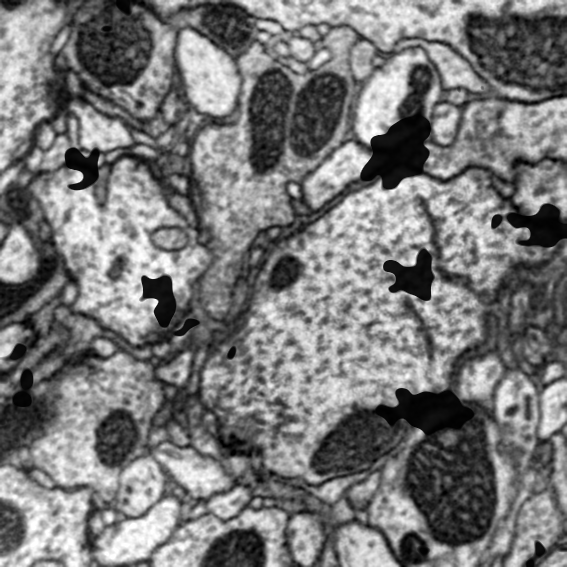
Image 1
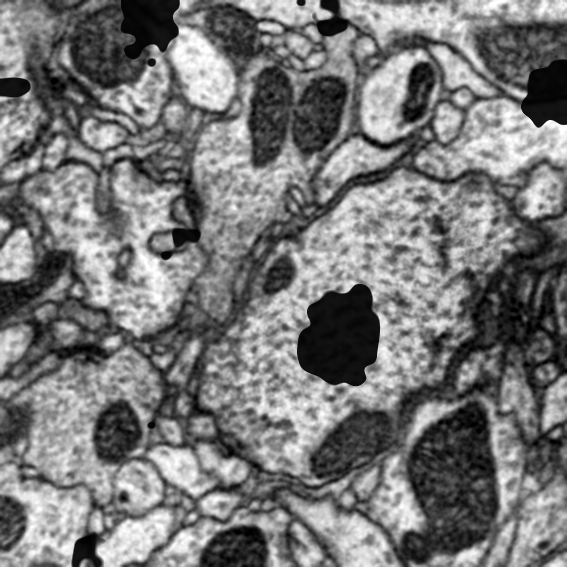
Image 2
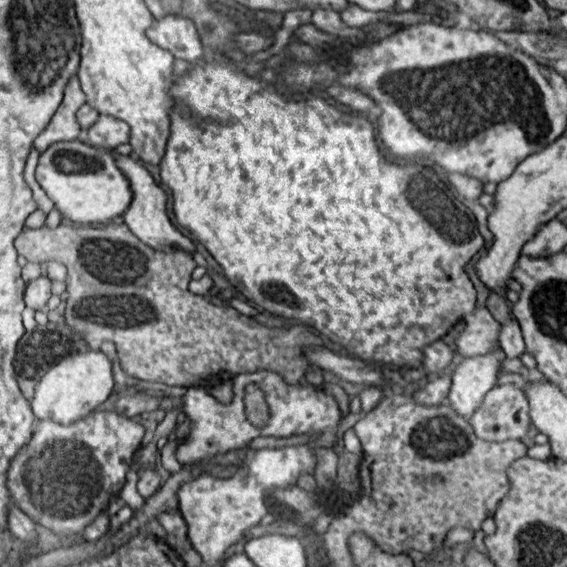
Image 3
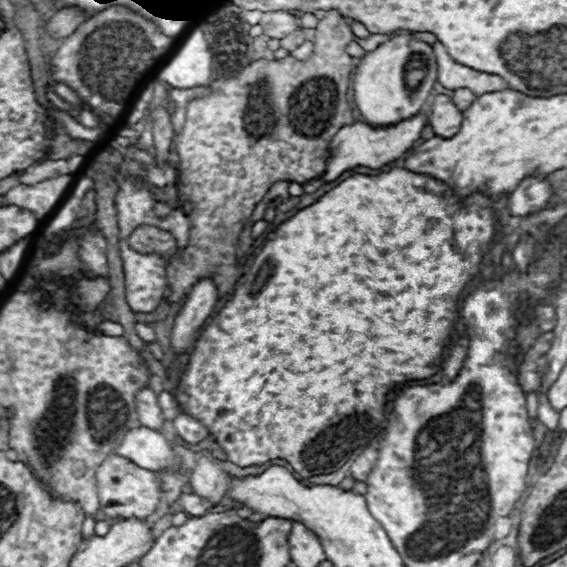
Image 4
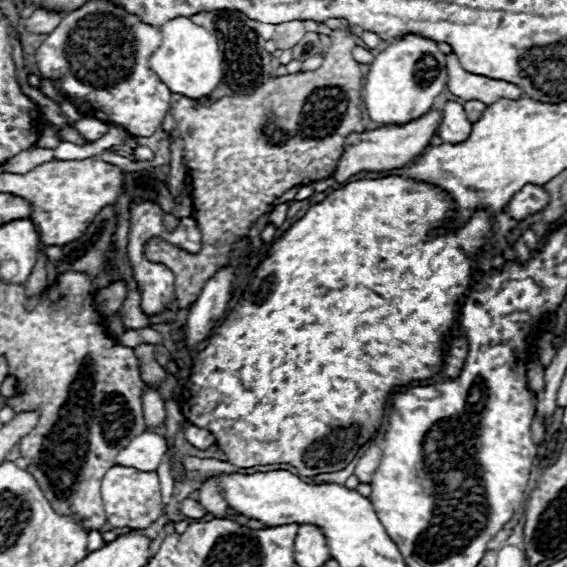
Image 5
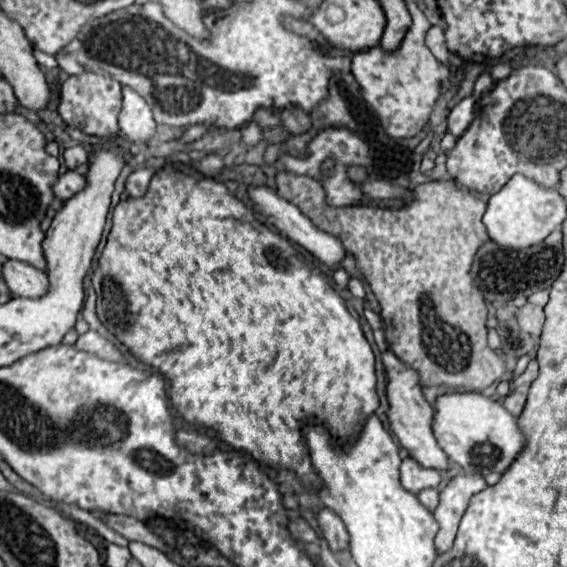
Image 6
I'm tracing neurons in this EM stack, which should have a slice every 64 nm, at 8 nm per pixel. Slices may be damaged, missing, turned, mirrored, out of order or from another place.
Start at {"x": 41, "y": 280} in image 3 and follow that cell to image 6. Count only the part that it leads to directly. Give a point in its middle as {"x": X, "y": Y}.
{"x": 531, "y": 318}

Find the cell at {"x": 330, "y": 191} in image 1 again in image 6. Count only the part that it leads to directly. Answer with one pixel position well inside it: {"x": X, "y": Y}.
{"x": 410, "y": 416}

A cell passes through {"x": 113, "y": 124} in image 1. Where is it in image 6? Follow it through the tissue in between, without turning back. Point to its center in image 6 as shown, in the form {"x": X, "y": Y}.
{"x": 459, "y": 118}

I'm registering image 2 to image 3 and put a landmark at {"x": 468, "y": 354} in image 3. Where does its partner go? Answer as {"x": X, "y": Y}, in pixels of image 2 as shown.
{"x": 199, "y": 462}

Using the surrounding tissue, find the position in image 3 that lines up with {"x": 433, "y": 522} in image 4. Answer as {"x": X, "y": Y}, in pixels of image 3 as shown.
{"x": 511, "y": 112}

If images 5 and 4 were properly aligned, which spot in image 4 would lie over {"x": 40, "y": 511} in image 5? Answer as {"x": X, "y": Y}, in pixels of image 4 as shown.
{"x": 31, "y": 504}

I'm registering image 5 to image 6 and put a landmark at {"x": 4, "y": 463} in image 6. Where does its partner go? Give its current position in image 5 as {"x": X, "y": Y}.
{"x": 497, "y": 538}

